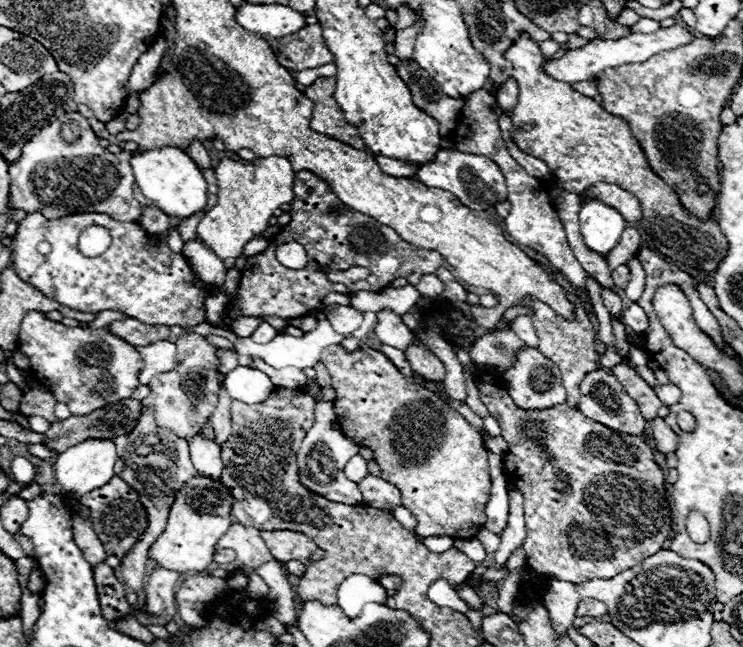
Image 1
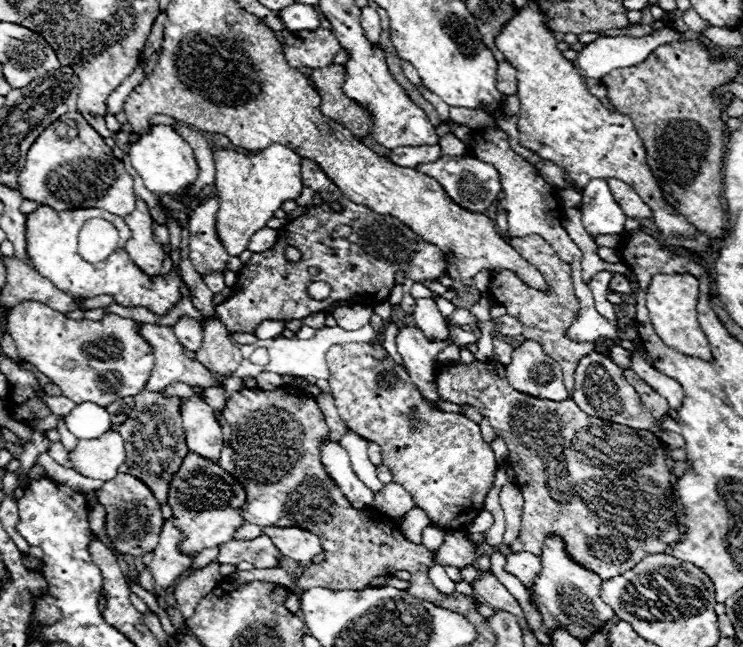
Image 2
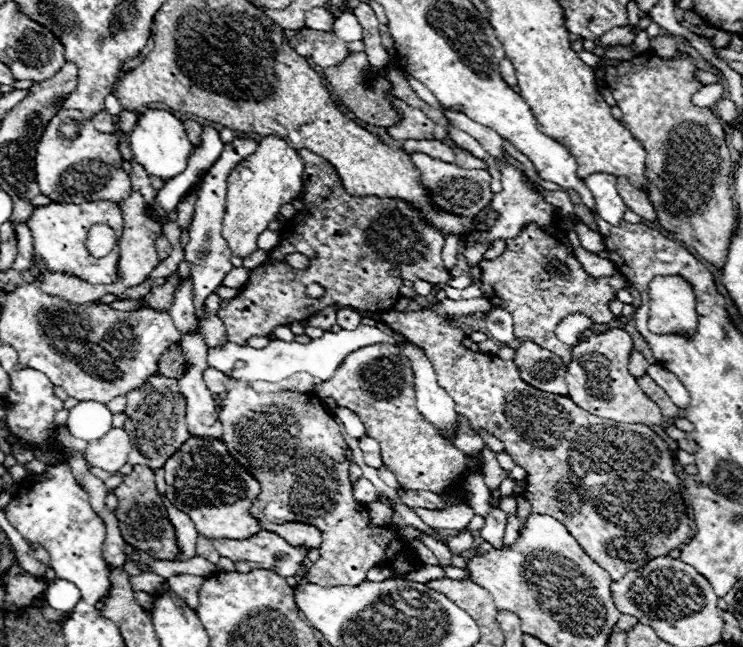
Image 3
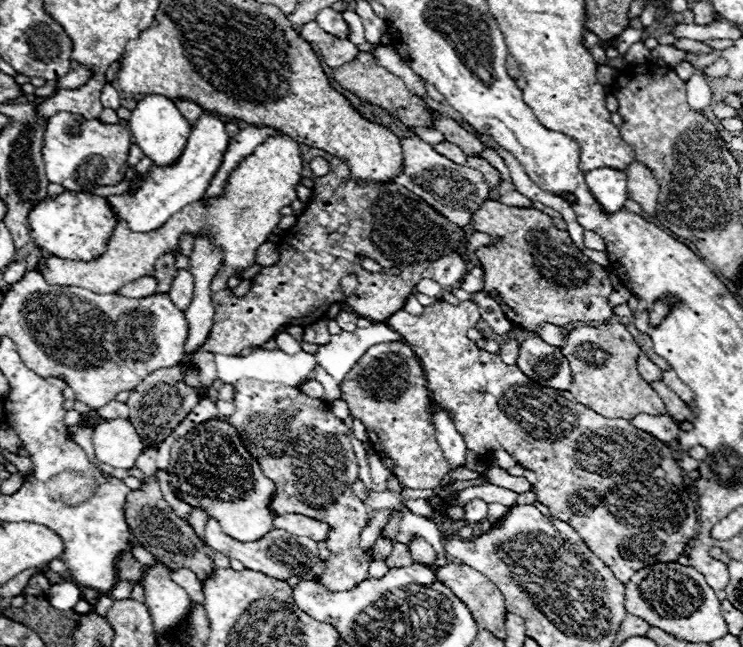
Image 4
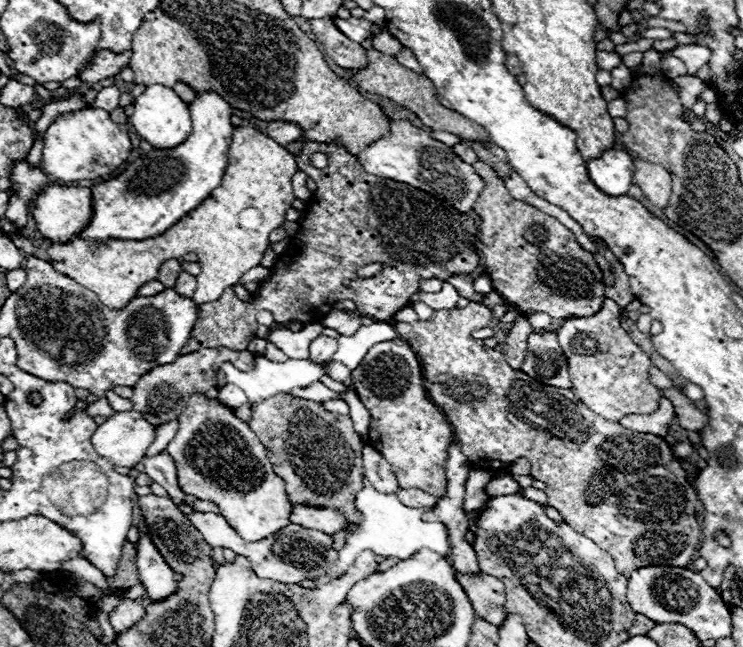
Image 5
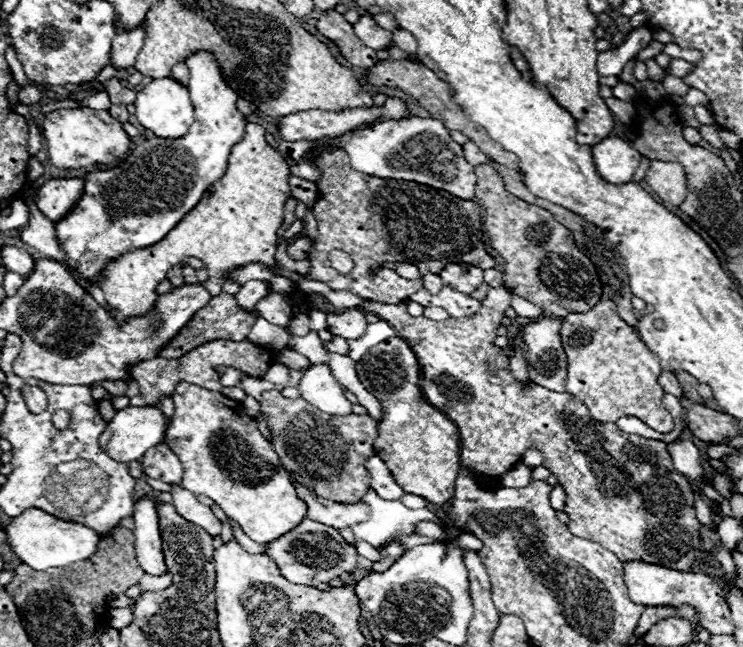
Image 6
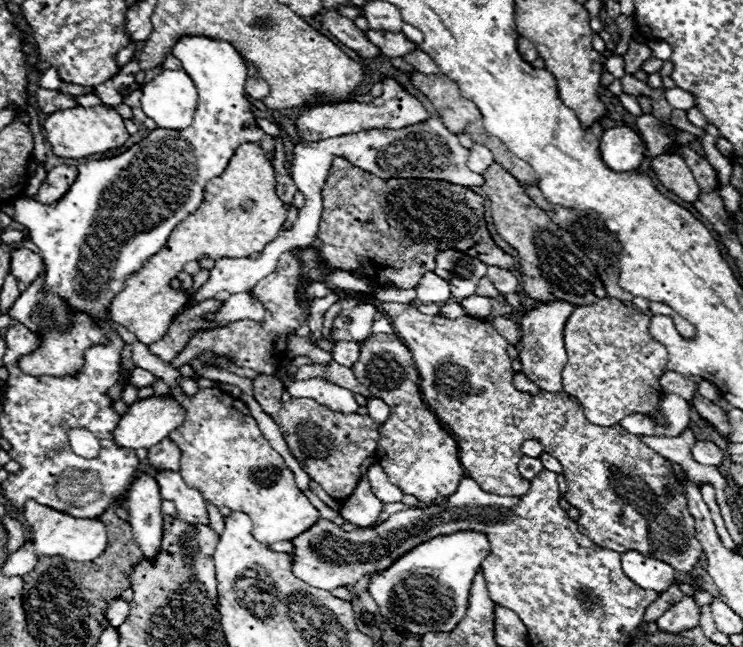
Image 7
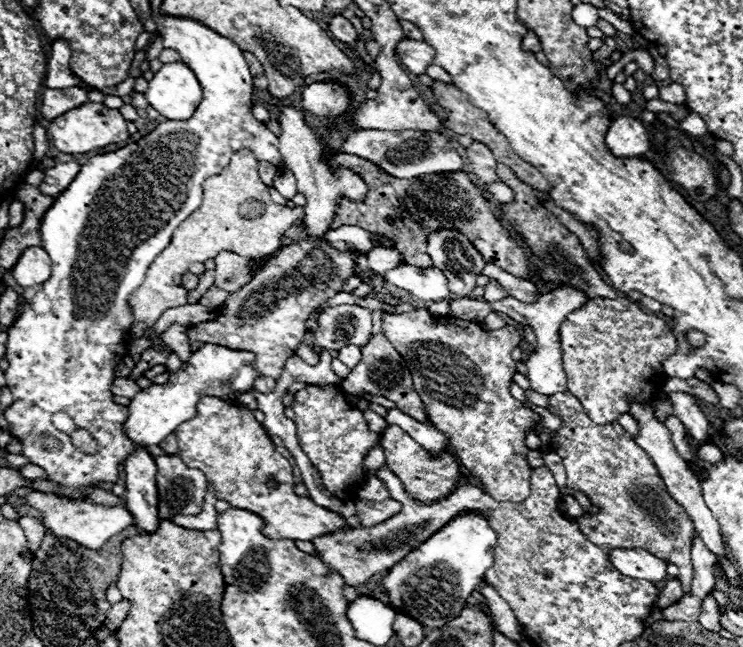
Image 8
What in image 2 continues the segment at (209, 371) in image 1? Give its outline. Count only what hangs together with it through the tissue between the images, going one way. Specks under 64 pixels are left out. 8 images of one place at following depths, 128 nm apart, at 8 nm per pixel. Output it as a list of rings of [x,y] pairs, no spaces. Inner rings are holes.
[[[182,318],[172,328],[174,328],[174,334],[176,334],[176,338],[180,340],[180,344],[184,346],[186,352],[196,354],[202,348],[202,326],[196,320]],[[170,384],[168,388],[164,388],[164,394],[166,394],[168,398],[178,396],[180,400],[186,400],[186,398],[190,398],[190,396],[194,396],[194,394],[200,394],[200,396],[206,400],[204,388],[200,388],[200,386],[188,386],[188,384]]]

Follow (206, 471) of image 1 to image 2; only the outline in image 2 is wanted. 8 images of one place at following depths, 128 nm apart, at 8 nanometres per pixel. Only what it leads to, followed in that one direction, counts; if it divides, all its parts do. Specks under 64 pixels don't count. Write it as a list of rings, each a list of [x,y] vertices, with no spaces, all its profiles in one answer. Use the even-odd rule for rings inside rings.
[[[192,398],[182,408],[182,424],[190,452],[218,462],[224,440],[214,410],[200,398]]]

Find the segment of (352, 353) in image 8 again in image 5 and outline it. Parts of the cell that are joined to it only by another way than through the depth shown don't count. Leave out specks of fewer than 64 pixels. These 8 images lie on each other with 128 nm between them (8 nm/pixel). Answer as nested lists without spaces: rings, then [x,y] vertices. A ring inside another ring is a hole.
[[[318,336],[312,344],[310,344],[310,360],[314,364],[322,364],[326,362],[334,352],[336,352],[338,344],[336,344],[336,338],[330,338],[330,336]]]

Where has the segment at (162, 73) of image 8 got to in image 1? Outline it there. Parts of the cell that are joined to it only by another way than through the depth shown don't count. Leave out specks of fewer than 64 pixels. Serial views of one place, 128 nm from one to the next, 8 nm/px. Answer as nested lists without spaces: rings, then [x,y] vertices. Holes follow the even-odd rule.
[[[166,146],[158,150],[146,150],[140,156],[134,156],[130,160],[130,166],[134,170],[136,184],[140,186],[142,194],[152,200],[164,214],[178,216],[182,220],[190,218],[192,214],[206,208],[208,202],[208,186],[200,172],[200,168],[194,164],[194,160],[184,154],[178,148]]]

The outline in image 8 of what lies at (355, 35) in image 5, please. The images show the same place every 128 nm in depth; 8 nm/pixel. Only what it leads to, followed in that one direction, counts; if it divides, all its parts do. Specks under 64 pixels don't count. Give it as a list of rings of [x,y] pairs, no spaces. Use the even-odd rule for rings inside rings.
[[[404,38],[396,44],[396,56],[400,58],[400,64],[404,64],[414,74],[424,74],[426,66],[432,64],[434,50],[426,42]]]

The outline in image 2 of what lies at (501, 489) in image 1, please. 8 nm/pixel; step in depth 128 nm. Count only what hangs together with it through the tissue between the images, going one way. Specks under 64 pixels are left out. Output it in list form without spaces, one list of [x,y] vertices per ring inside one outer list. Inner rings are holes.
[[[484,510],[484,512],[480,512],[480,516],[476,516],[476,520],[468,526],[468,532],[486,532],[492,524],[494,524],[494,516],[492,516],[488,510]]]

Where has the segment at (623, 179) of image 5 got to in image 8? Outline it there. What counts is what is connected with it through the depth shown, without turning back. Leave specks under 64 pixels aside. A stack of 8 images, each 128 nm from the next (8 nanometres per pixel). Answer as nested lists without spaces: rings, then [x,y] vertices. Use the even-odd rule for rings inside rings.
[[[622,116],[610,124],[606,132],[606,146],[614,156],[640,158],[650,148],[648,130],[640,120]]]

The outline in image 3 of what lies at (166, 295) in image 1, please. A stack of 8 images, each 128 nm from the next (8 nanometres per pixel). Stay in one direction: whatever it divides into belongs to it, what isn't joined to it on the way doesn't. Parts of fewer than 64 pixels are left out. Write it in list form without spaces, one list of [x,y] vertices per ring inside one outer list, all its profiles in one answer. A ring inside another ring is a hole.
[[[84,202],[84,204],[48,204],[34,208],[32,216],[26,220],[32,238],[34,252],[46,262],[50,272],[68,272],[90,284],[112,284],[118,276],[118,250],[112,250],[106,258],[94,260],[86,250],[86,234],[92,224],[108,224],[114,228],[116,236],[124,232],[122,210],[112,202]]]

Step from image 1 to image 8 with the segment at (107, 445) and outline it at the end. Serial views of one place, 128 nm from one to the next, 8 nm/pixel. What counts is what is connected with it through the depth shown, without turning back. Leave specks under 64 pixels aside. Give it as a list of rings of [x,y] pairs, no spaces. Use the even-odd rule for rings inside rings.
[[[204,344],[198,352],[192,354],[188,362],[178,372],[170,374],[170,380],[166,384],[152,384],[144,390],[140,390],[130,400],[130,414],[124,422],[124,432],[136,446],[154,446],[160,444],[168,434],[172,434],[182,422],[196,416],[196,404],[202,396],[218,396],[228,398],[228,394],[234,390],[248,390],[254,386],[254,380],[258,372],[252,368],[254,354],[230,350],[216,344]]]

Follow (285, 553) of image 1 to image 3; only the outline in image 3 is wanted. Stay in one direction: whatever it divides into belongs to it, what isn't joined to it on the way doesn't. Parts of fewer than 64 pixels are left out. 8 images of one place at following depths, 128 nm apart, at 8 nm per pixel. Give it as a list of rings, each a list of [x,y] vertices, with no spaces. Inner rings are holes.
[[[264,522],[262,528],[268,530],[268,532],[276,532],[280,538],[288,540],[288,544],[292,544],[292,546],[304,546],[304,548],[312,550],[312,548],[320,548],[320,544],[322,544],[322,534],[316,528],[308,526],[308,524],[300,524],[300,522],[288,522],[288,524]]]

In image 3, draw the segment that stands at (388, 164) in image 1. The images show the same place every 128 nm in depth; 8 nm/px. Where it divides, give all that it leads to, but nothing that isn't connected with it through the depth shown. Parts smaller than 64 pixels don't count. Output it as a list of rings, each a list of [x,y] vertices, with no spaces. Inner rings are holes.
[[[408,140],[404,142],[402,150],[406,154],[412,152],[424,152],[436,160],[444,160],[444,162],[454,162],[454,152],[448,144],[442,144],[440,140]]]

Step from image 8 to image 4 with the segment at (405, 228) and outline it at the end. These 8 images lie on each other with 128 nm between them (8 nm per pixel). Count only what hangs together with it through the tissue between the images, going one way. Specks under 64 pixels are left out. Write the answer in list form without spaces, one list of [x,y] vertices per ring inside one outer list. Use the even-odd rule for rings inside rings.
[[[300,146],[300,154],[304,162],[302,176],[314,180],[312,196],[298,214],[296,226],[288,228],[278,242],[280,262],[262,268],[252,278],[246,296],[234,298],[228,288],[212,294],[214,326],[202,346],[204,352],[236,356],[248,346],[262,346],[286,326],[306,328],[318,322],[336,302],[344,302],[358,316],[384,322],[404,306],[422,278],[432,278],[442,288],[456,288],[468,272],[460,256],[466,234],[416,194],[394,182],[356,186],[344,160],[308,146]],[[316,156],[330,164],[330,172],[322,178],[310,170],[310,160]],[[358,254],[376,260],[382,270],[364,270]],[[348,274],[358,278],[358,288],[350,296],[340,286],[340,280]]]

